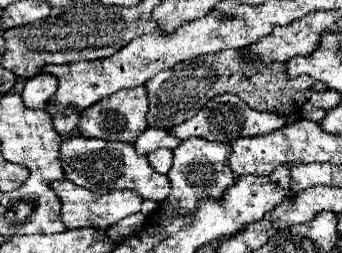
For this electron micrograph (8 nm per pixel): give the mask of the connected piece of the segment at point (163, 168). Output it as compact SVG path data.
M156 149L154 153L148 155L148 161L154 171L158 173L168 173L172 167L172 151L168 149Z

